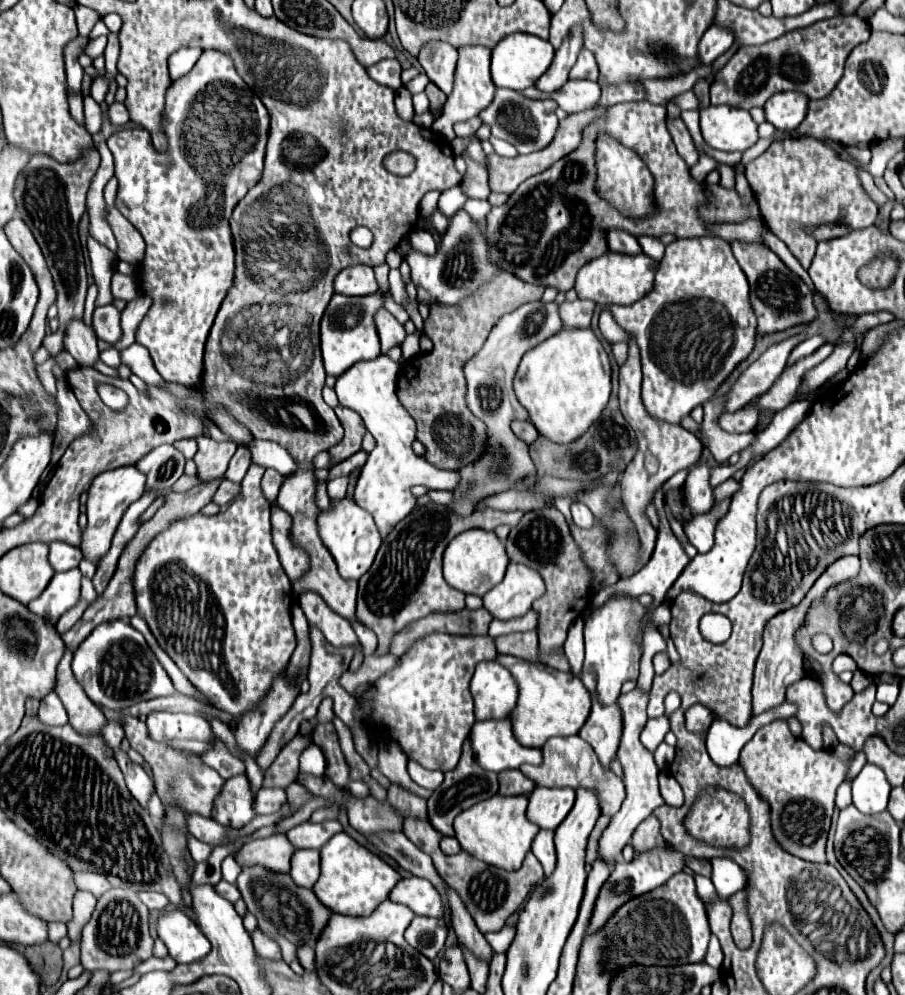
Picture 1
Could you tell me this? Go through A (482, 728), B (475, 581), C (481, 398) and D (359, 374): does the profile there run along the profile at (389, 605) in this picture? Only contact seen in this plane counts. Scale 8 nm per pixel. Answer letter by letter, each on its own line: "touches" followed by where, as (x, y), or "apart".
A: apart
B: touches (443, 553)
C: touches (458, 514)
D: touches (398, 523)

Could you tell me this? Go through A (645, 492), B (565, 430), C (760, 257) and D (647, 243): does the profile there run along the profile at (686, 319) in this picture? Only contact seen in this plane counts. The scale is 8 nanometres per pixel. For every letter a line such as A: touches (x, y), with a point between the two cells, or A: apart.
A: touches (651, 415)
B: apart
C: touches (748, 285)
D: touches (663, 254)

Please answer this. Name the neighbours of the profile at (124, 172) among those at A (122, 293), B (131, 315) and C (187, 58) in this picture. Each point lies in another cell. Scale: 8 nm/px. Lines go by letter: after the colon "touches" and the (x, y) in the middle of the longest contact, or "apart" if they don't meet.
A: touches (138, 286)
B: touches (144, 314)
C: touches (191, 69)

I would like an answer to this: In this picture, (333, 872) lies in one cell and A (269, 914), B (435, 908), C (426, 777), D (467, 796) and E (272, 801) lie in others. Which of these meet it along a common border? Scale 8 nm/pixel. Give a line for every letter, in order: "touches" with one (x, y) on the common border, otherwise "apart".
A: touches (321, 901)
B: touches (393, 887)
C: apart
D: apart
E: apart

